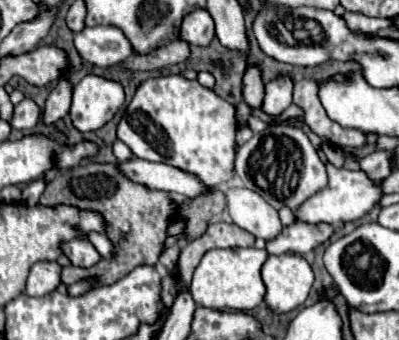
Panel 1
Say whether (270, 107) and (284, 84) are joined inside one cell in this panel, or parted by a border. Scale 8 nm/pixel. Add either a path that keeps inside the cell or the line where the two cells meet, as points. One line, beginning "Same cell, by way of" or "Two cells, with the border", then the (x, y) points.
Same cell, by way of (277, 94)

